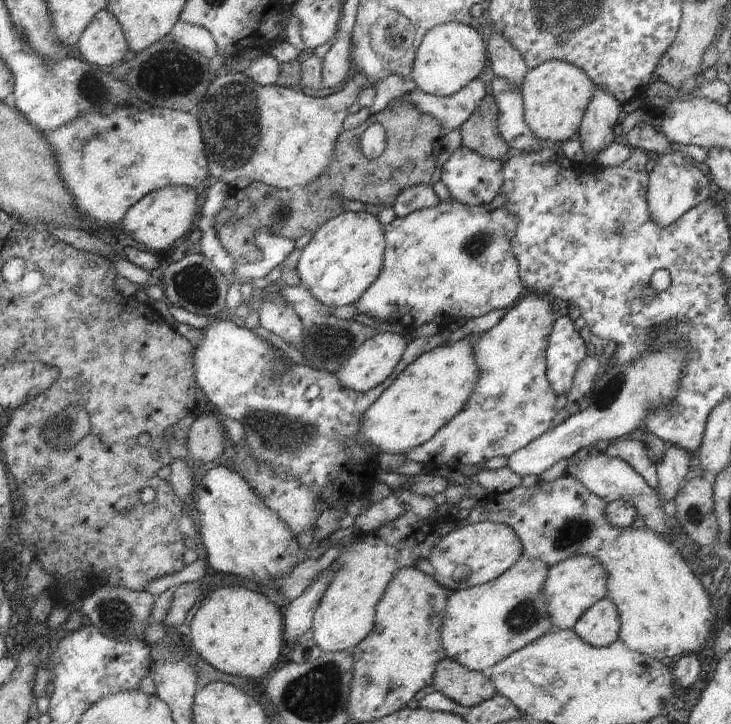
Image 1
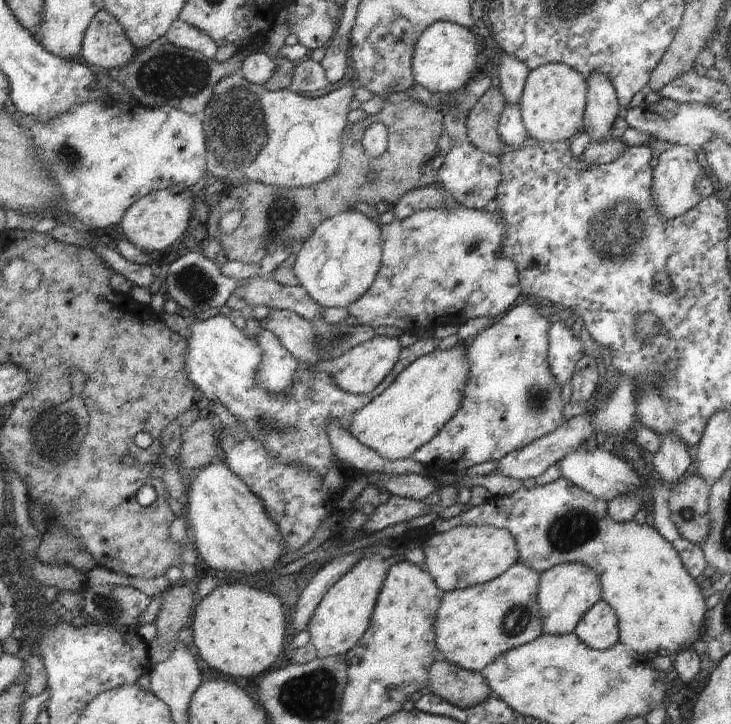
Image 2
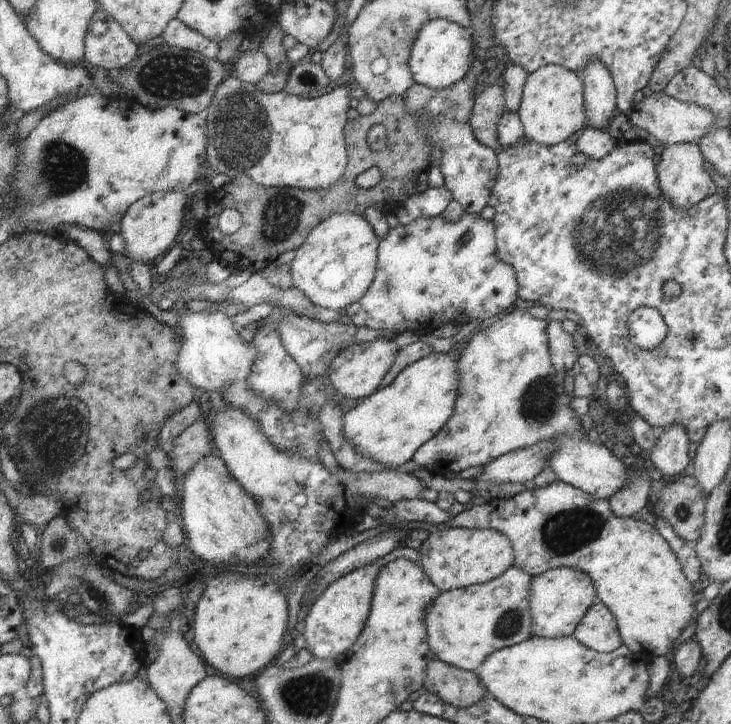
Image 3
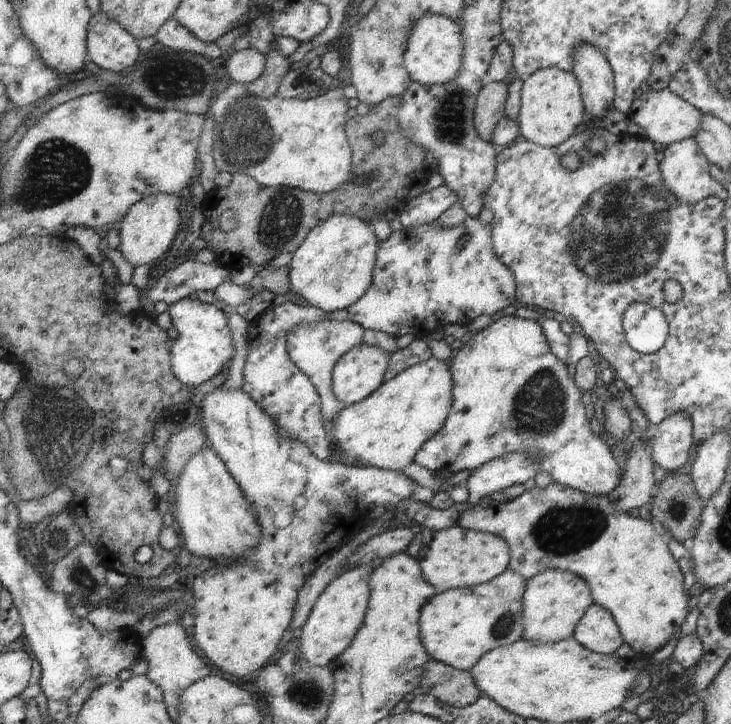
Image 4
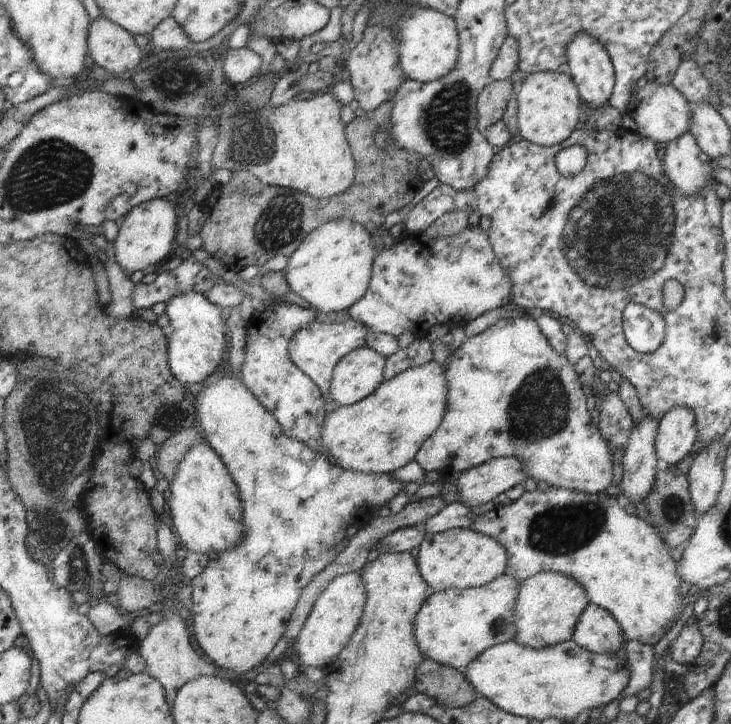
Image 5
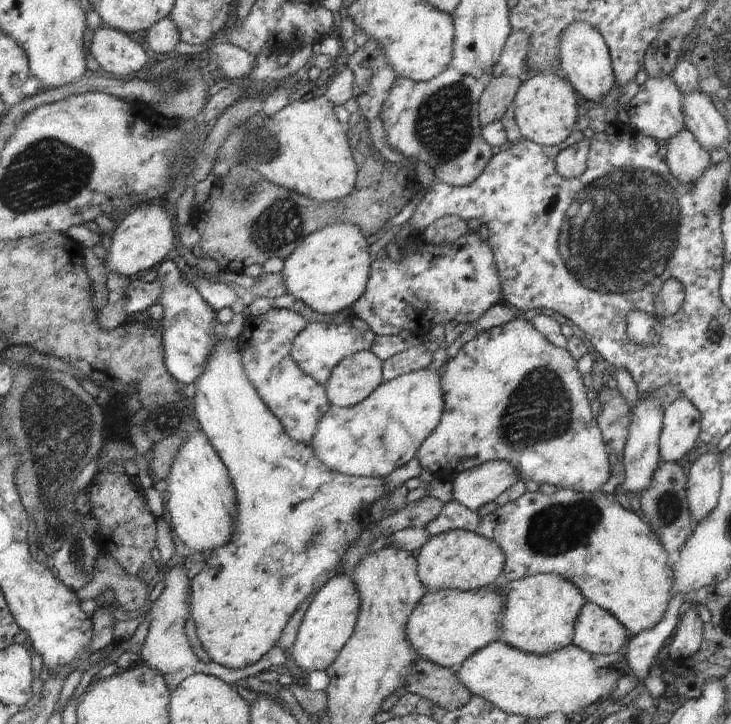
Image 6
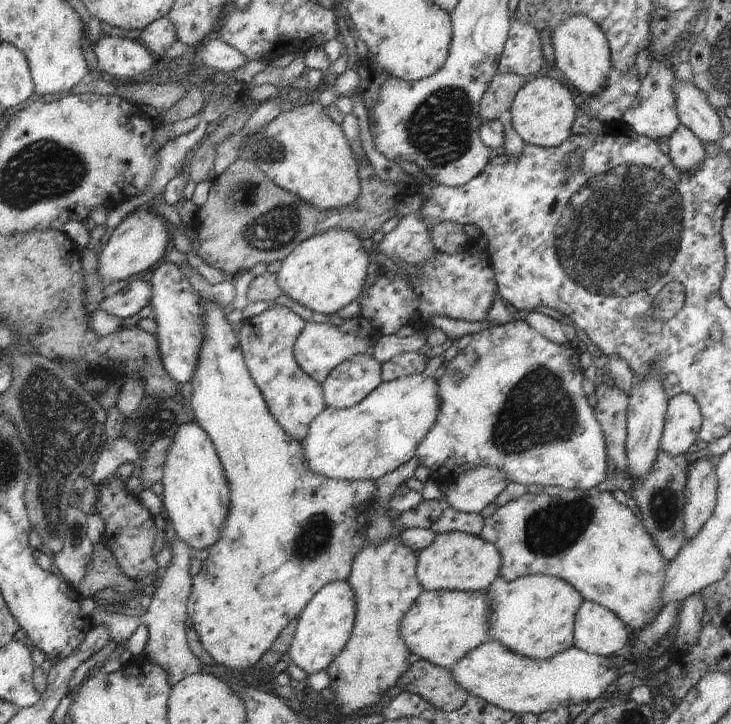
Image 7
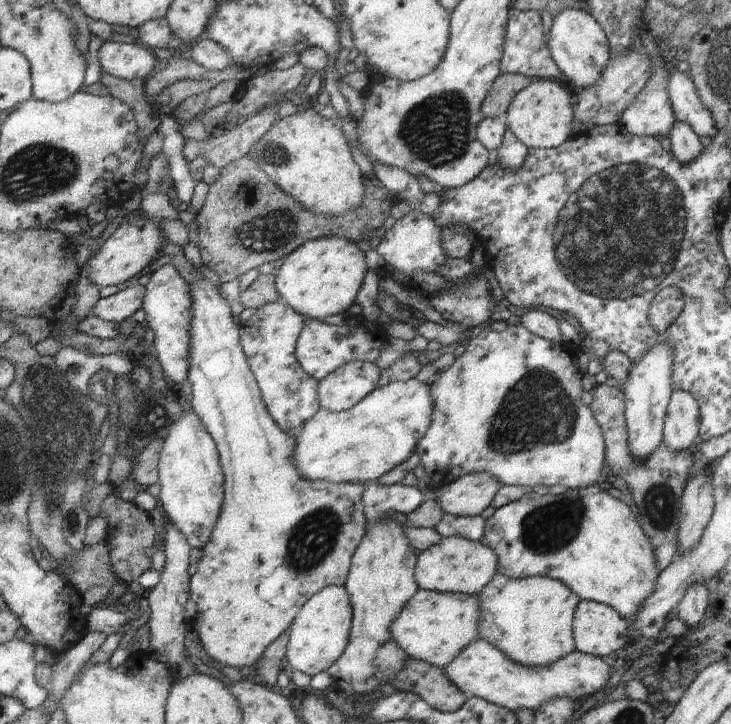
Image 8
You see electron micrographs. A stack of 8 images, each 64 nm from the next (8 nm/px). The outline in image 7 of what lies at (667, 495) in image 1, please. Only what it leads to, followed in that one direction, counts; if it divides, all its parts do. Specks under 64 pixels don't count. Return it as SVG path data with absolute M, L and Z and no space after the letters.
M676 394L667 404L660 449L671 456L689 455L690 447L699 439L703 419L696 400L688 394Z

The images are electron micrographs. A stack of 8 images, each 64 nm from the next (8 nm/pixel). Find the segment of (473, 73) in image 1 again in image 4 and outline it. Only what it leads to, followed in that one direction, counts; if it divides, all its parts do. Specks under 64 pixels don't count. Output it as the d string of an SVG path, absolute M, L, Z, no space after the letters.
M428 14L412 24L414 30L410 34L406 52L406 70L410 72L410 78L425 86L448 84L456 80L456 76L463 69L463 55L466 53L462 25L442 14Z

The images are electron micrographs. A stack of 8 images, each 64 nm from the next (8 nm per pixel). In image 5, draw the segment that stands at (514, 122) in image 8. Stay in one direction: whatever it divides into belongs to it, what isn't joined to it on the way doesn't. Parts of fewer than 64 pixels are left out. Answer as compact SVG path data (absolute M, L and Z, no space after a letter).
M541 71L520 77L514 97L519 104L517 124L521 139L552 147L565 142L575 129L581 127L579 92L567 74Z

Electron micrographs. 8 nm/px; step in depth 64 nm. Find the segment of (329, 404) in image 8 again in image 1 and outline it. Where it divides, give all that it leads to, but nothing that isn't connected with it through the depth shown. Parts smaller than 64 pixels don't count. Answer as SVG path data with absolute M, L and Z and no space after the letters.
M396 332L378 333L359 350L356 350L356 353L351 357L344 358L338 366L338 372L334 372L334 374L350 390L368 393L394 377L396 369L407 353L408 347L407 334L400 335Z

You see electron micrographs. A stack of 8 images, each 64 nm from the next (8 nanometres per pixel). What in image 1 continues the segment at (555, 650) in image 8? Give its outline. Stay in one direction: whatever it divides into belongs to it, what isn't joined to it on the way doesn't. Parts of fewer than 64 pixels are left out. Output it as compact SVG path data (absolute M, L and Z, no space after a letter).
M588 555L574 556L552 565L543 584L553 630L572 629L585 610L607 596L607 572L604 565Z

